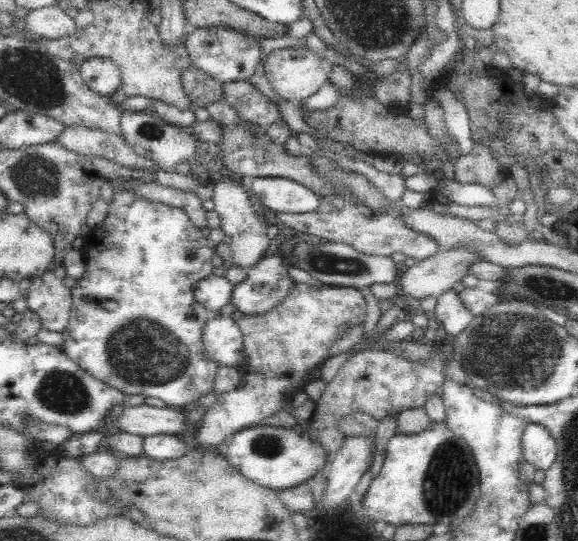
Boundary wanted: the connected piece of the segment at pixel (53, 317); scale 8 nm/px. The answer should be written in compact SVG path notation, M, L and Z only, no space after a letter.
M44 271L26 294L29 310L34 311L42 321L42 328L62 332L72 314L71 289L55 272Z

